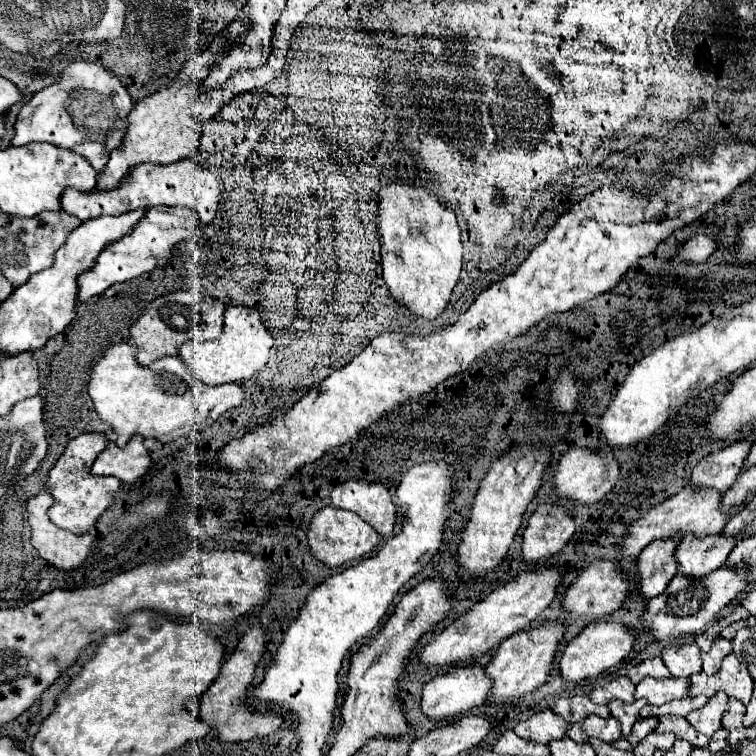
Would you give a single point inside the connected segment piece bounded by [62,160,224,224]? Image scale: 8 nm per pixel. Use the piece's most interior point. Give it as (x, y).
(186, 183)

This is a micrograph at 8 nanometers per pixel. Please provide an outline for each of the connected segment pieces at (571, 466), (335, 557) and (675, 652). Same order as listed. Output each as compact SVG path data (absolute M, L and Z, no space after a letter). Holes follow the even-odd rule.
M570 448L560 456L554 472L556 494L564 500L570 500L582 506L602 500L614 488L618 478L620 478L620 466L614 460L614 452L606 454L602 450L590 450L590 448Z
M326 506L326 508L318 510L308 526L308 544L312 548L312 554L320 562L324 562L332 568L364 558L378 546L378 542L380 542L380 534L370 524L366 524L358 514L336 508L336 506Z
M694 642L682 646L670 646L662 650L662 660L670 668L672 676L689 678L692 674L702 671L701 651ZM684 670L684 674L682 674Z

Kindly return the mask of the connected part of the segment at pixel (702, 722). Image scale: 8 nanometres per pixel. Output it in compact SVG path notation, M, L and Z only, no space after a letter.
M716 692L706 706L702 706L700 710L696 712L690 712L686 716L686 720L702 734L706 736L712 736L716 730L722 728L722 722L720 722L720 716L722 712L728 708L728 696L724 692Z

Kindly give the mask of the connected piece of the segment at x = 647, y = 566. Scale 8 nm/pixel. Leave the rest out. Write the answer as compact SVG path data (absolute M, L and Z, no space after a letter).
M666 538L660 542L652 542L638 556L638 580L640 580L640 596L650 600L668 586L668 582L678 572L674 550L680 538Z

